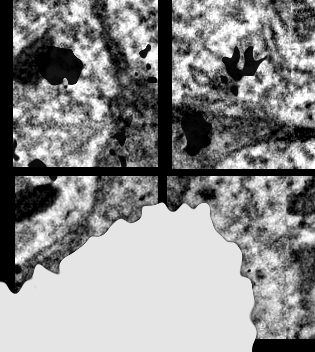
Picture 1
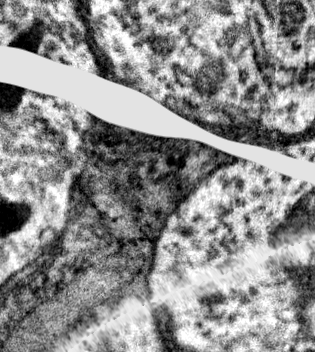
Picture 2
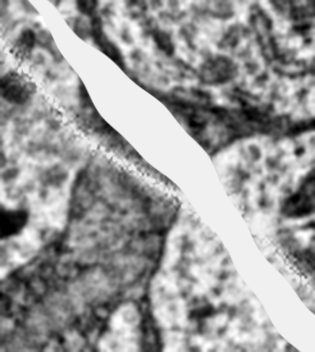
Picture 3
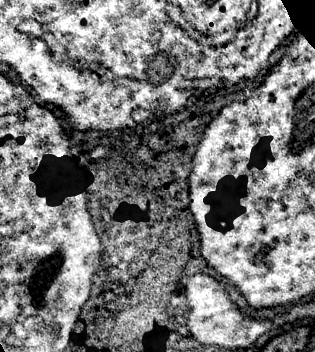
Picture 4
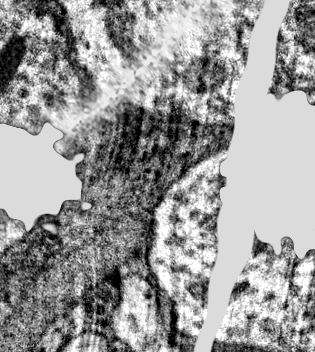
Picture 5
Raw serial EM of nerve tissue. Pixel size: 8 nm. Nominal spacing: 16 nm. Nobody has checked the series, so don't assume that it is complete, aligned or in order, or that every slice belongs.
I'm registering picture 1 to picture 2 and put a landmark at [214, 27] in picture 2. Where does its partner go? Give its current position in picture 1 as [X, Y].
[228, 34]

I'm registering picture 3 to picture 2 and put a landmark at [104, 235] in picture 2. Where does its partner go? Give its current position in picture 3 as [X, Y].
[113, 228]

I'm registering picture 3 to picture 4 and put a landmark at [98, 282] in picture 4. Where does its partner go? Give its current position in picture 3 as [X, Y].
[45, 256]

